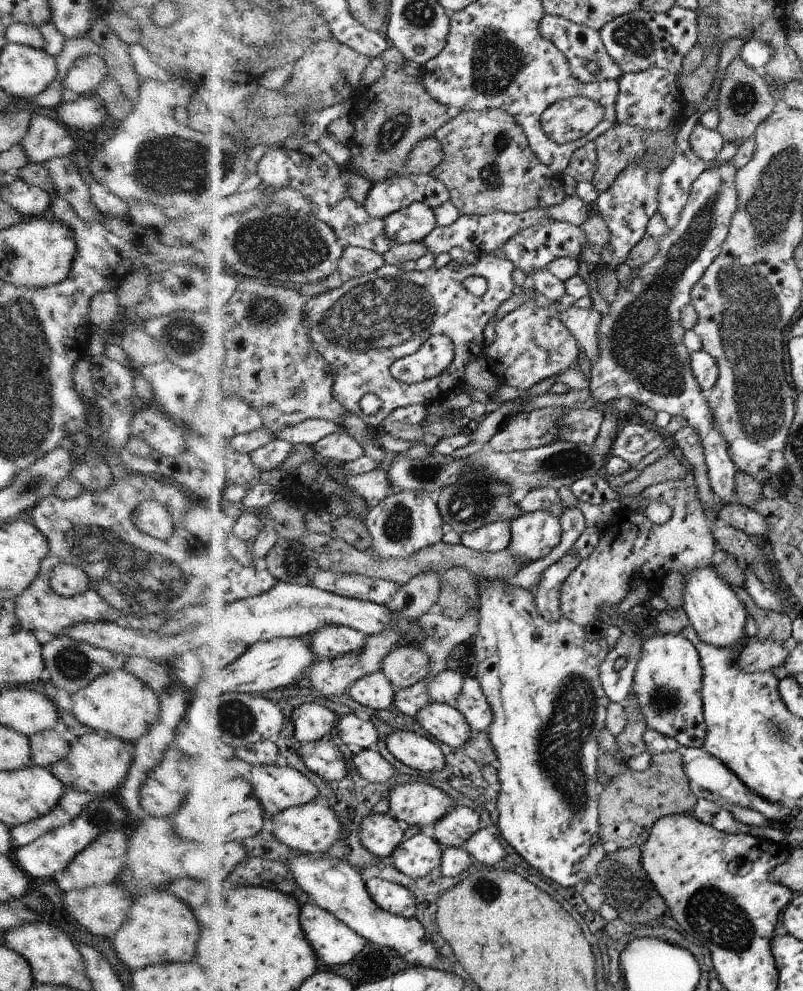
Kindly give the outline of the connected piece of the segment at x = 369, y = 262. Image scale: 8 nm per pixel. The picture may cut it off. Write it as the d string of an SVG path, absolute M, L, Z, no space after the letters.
M348 245L340 260L339 273L345 281L348 281L374 273L386 265L385 255L364 247Z

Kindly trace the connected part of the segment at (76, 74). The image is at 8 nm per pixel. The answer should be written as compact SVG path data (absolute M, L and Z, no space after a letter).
M85 55L76 59L66 74L62 86L77 92L82 97L90 95L107 74L108 60L98 55Z

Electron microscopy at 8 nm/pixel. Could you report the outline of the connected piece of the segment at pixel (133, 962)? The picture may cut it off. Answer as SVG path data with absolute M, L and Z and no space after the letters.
M168 891L150 892L133 901L127 922L112 936L112 948L130 968L130 974L147 966L192 961L200 923L186 902Z

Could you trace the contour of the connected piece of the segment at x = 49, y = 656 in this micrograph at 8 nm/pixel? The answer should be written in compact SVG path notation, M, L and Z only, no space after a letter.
M56 637L42 648L42 660L44 660L45 668L48 668L50 672L50 682L55 688L68 692L70 696L74 696L83 688L90 686L93 680L109 670L123 670L126 659L127 656L124 654L94 648L94 646L82 644L82 642L76 642L70 638Z

